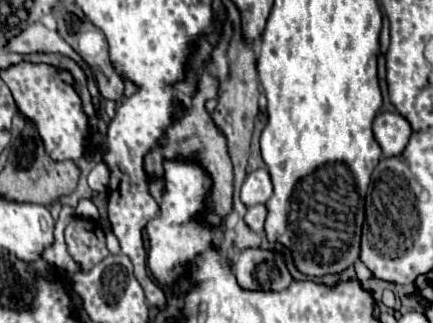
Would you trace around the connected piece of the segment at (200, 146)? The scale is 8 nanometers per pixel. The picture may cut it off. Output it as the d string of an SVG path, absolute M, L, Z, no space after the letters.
M204 73L198 81L198 87L196 87L196 93L192 95L190 103L182 103L182 101L176 101L174 103L174 119L172 119L172 125L166 129L164 133L164 143L162 145L156 145L144 159L144 169L148 173L148 177L152 179L162 179L162 161L164 159L172 159L172 157L196 157L204 169L208 169L208 173L212 175L212 195L210 195L210 205L214 209L214 213L210 215L210 221L212 223L218 223L220 219L224 219L228 213L230 213L230 207L232 207L232 163L230 163L230 157L228 157L228 151L226 151L226 139L224 135L210 123L208 119L208 111L204 109L204 103L208 99L214 99L216 97L216 79L208 73Z

